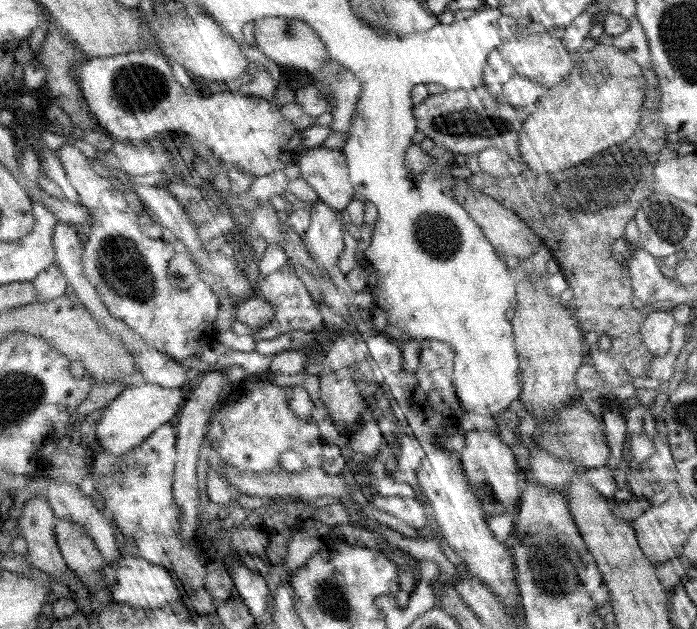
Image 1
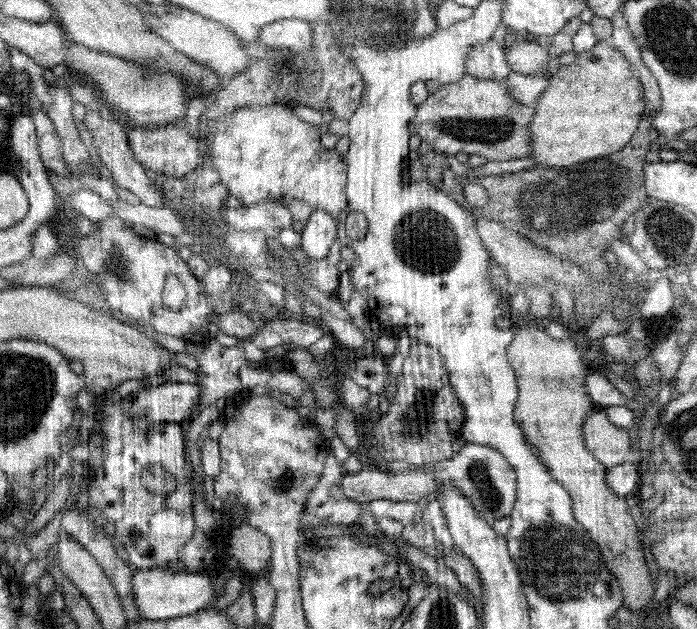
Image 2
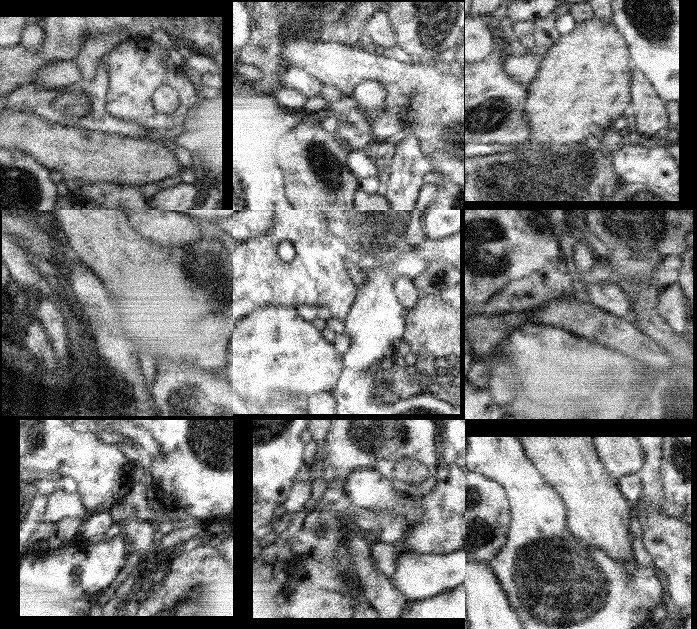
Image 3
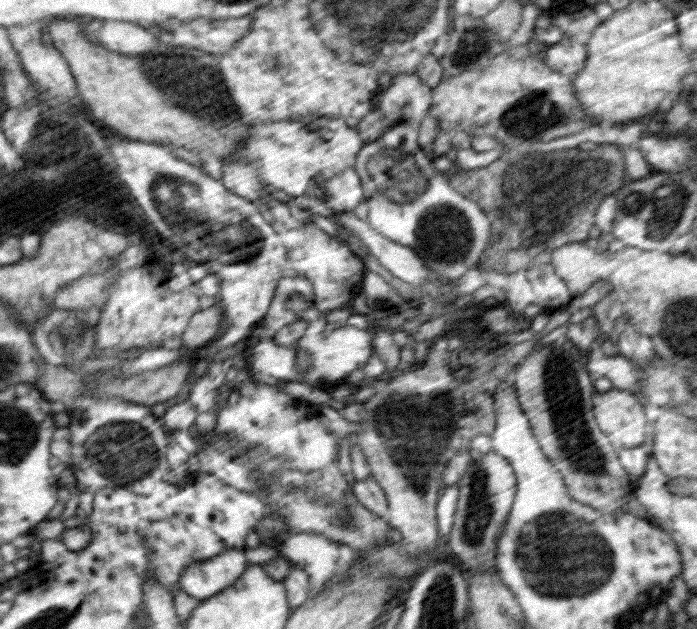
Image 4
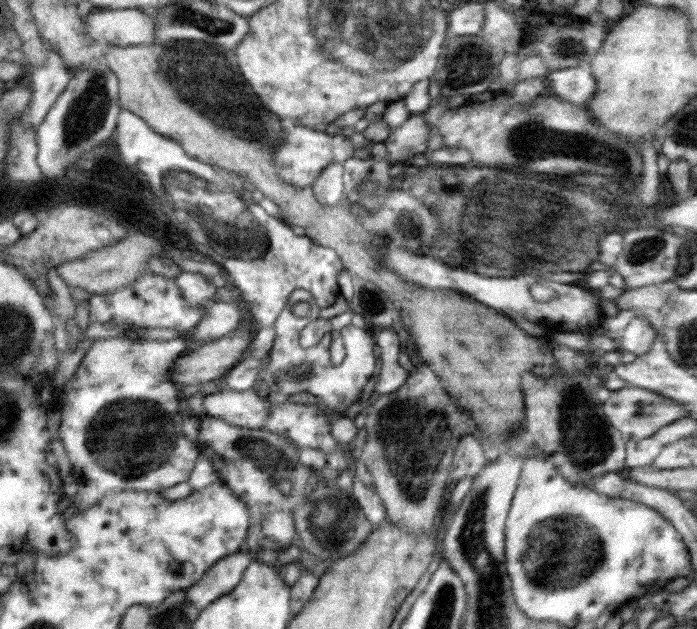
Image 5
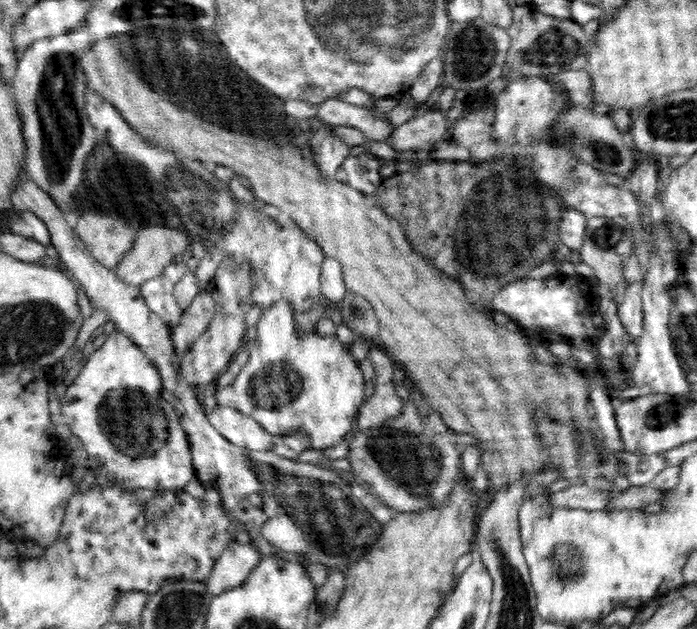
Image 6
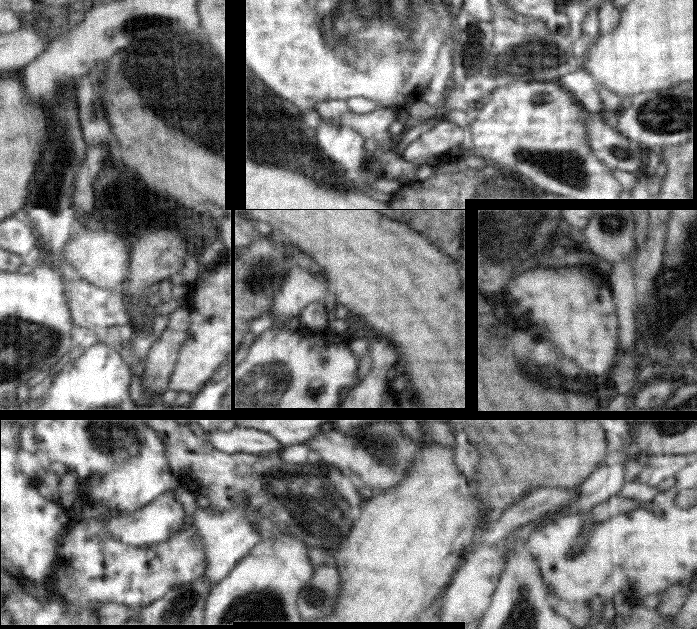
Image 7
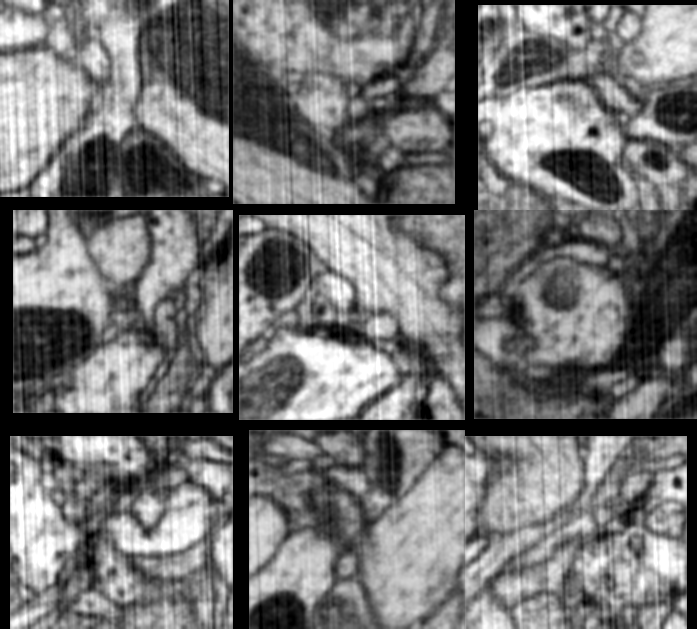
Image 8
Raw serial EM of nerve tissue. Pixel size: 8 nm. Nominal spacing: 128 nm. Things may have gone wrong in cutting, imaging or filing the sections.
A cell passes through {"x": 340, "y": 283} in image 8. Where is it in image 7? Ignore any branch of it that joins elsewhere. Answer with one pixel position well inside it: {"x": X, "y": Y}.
{"x": 299, "y": 290}

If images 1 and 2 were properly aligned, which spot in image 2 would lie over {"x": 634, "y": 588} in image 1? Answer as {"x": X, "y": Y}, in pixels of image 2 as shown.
{"x": 633, "y": 583}

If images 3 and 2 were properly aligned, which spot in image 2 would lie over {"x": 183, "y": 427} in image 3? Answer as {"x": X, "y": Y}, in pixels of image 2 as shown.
{"x": 384, "y": 235}

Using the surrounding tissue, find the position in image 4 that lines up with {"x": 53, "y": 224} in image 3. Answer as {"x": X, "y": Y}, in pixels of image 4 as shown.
{"x": 32, "y": 41}

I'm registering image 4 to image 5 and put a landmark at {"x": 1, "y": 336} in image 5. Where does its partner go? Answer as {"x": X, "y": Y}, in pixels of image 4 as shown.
{"x": 0, "y": 366}

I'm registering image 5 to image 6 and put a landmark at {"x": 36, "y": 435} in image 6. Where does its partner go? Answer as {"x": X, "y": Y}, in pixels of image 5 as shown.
{"x": 26, "y": 463}

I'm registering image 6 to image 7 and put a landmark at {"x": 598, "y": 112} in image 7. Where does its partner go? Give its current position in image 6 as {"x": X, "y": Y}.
{"x": 603, "y": 114}

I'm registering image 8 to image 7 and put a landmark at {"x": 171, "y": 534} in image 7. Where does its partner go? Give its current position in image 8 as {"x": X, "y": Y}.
{"x": 186, "y": 548}

